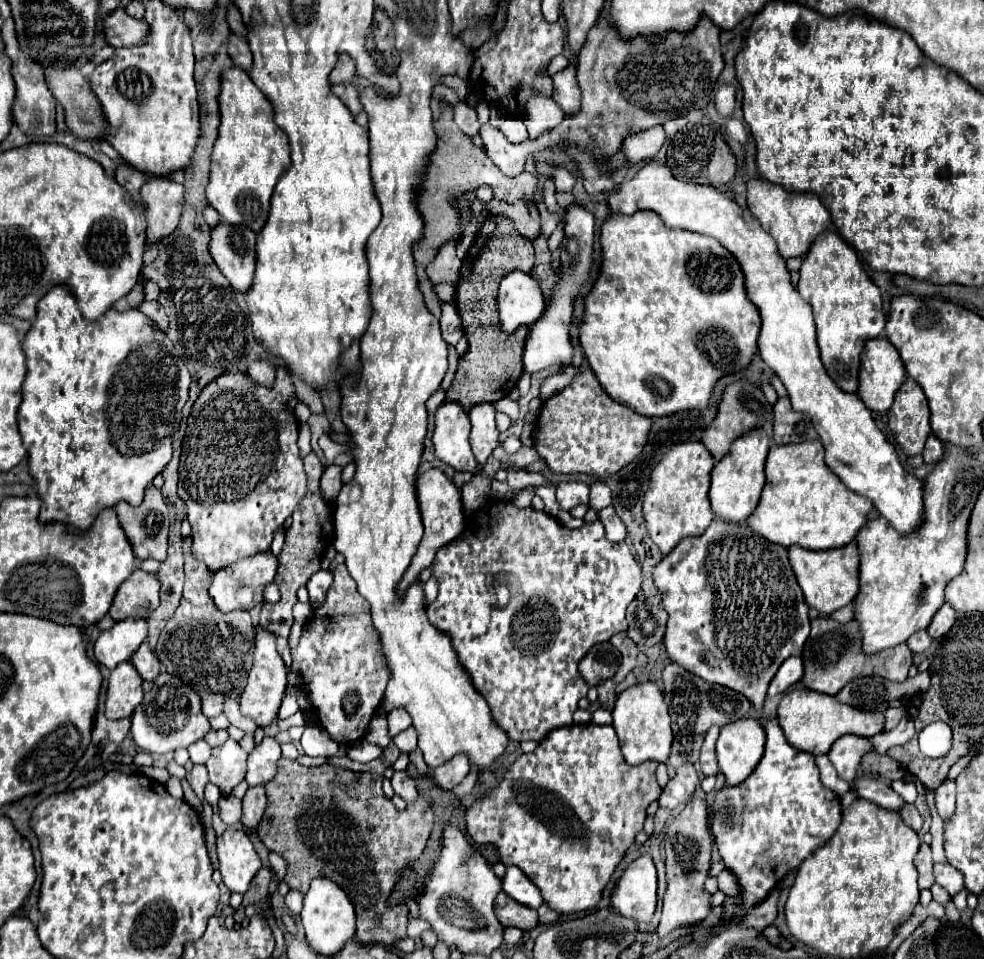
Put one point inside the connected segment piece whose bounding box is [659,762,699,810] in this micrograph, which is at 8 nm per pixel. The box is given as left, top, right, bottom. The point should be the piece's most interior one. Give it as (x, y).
(679, 791)

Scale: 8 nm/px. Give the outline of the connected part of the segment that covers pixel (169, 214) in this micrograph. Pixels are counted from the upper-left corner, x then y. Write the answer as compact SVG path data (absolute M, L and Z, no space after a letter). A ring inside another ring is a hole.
M153 176L141 186L139 194L147 212L145 244L161 242L177 228L183 210L183 186L169 178Z

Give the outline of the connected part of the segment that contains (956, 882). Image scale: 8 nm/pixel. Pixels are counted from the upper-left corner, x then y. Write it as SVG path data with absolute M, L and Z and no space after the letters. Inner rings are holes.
M935 862L933 864L933 874L935 874L935 882L941 884L951 896L955 896L965 886L963 884L963 874L959 874L959 870L955 870L947 862Z

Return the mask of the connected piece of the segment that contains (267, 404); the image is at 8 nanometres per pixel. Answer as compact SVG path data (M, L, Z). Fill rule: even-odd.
M279 366L277 372L275 372L275 384L271 388L265 388L257 382L253 382L249 378L249 374L243 374L243 372L227 372L227 374L221 374L219 378L215 378L215 382L209 382L201 394L197 396L197 400L193 402L191 406L191 414L189 414L189 420L187 420L187 432L185 432L185 438L183 438L183 454L181 454L181 464L179 464L179 496L183 498L183 502L187 504L187 520L191 524L191 538L193 538L193 556L201 562L207 564L209 570L219 570L223 566L229 566L231 562L237 562L241 558L247 558L247 556L253 556L257 552L265 552L271 548L271 540L273 540L273 534L275 530L279 530L283 526L283 522L289 520L289 516L293 514L295 506L299 504L299 500L305 496L305 482L307 482L307 476L305 476L305 470L303 470L303 460L299 456L299 448L297 448L297 434L299 434L299 422L293 414L293 410L287 410L287 398L291 398L295 394L295 386L291 382L291 376L289 372Z

